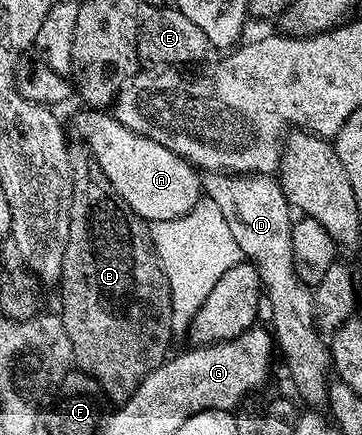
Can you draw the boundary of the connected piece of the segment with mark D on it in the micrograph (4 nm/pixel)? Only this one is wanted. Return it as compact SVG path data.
M208 171L202 176L201 187L206 198L221 209L225 221L229 221L229 230L237 245L242 249L244 256L254 263L255 270L259 273L265 288L265 303L271 306L271 323L274 338L277 340L277 347L287 354L287 367L291 370L291 379L299 390L298 398L304 404L312 403L312 408L319 409L327 403L327 389L329 386L328 373L332 370L331 348L328 340L321 334L315 322L315 296L312 288L304 283L303 278L295 268L295 254L293 253L293 237L291 229L293 226L293 208L288 203L283 186L279 184L278 178L270 175L233 175Z

